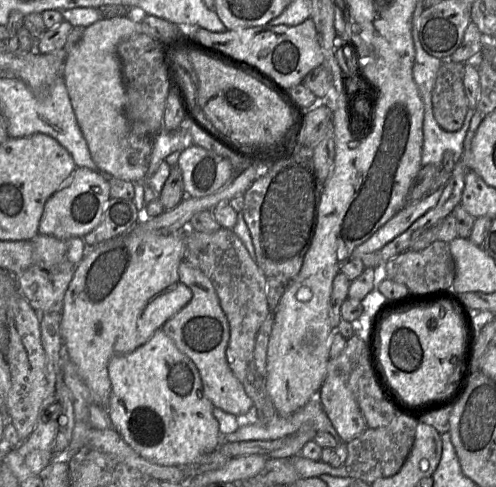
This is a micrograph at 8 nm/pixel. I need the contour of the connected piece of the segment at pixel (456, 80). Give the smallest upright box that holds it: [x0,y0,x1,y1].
[432,60,468,132]

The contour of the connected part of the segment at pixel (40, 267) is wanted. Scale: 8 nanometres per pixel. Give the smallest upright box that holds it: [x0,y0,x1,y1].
[14,233,88,313]

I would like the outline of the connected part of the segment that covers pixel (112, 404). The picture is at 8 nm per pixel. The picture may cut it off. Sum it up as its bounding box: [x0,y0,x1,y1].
[107,327,221,467]

